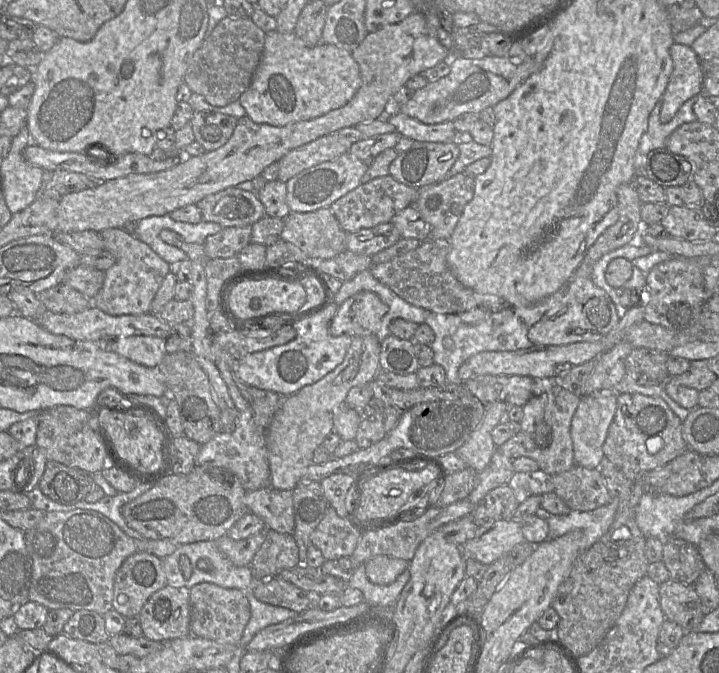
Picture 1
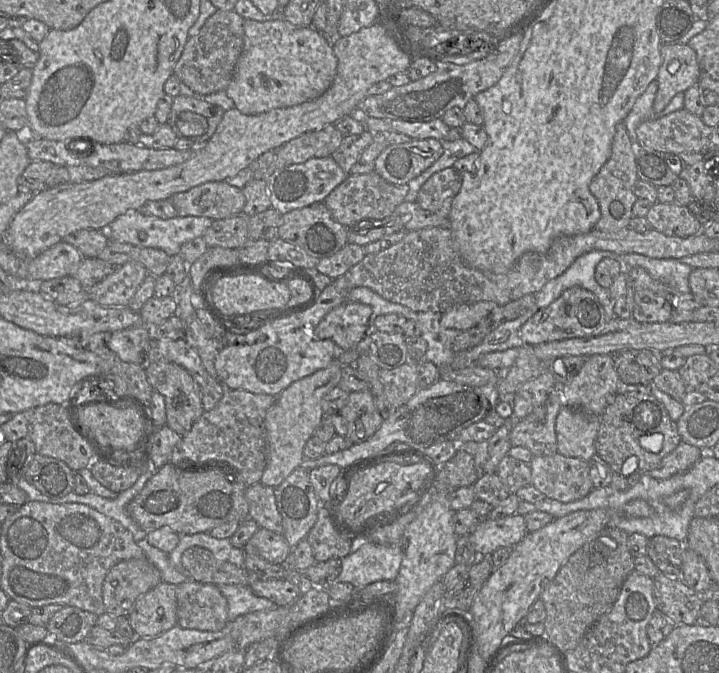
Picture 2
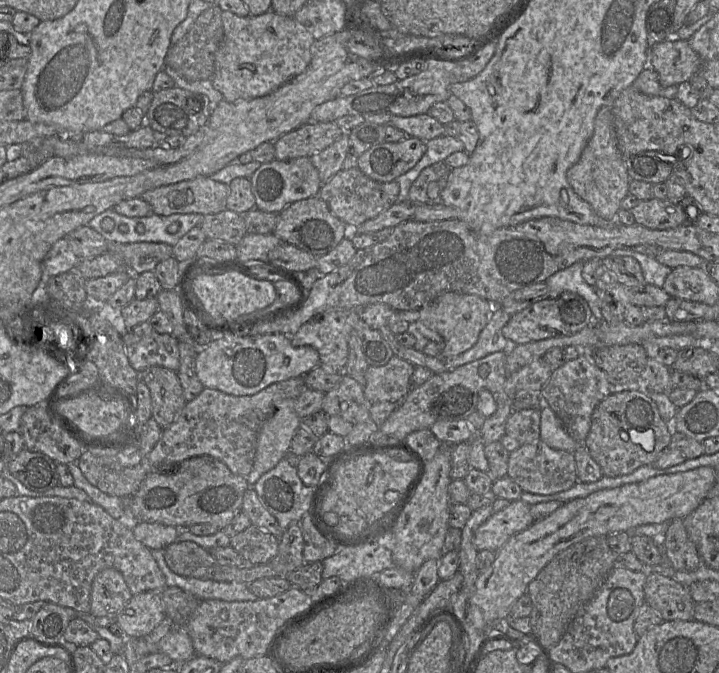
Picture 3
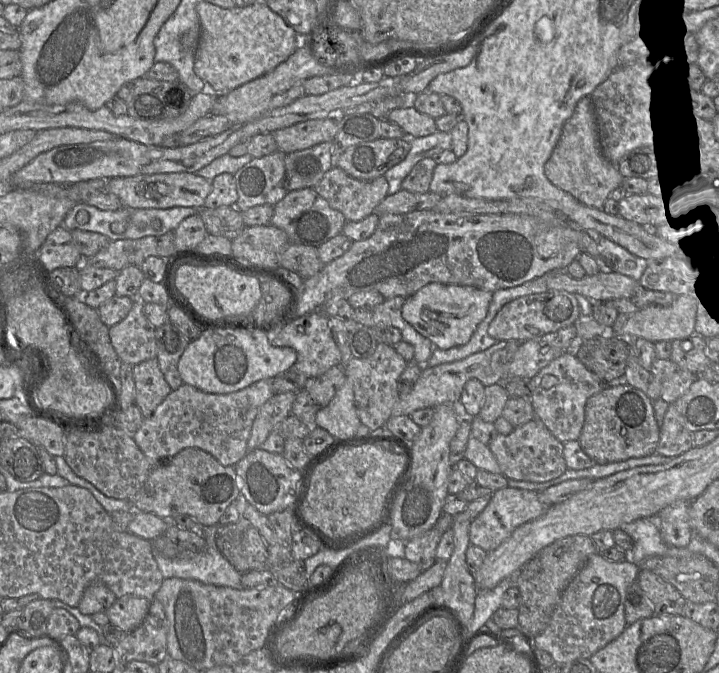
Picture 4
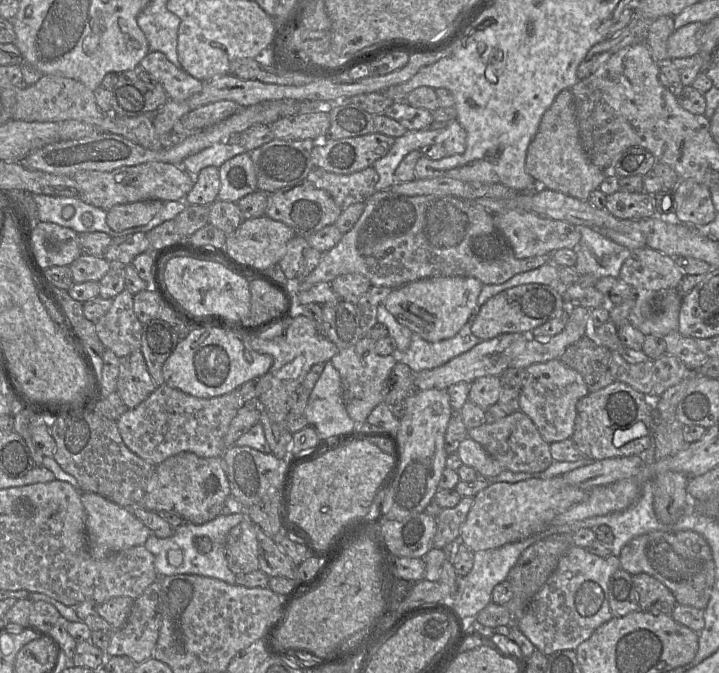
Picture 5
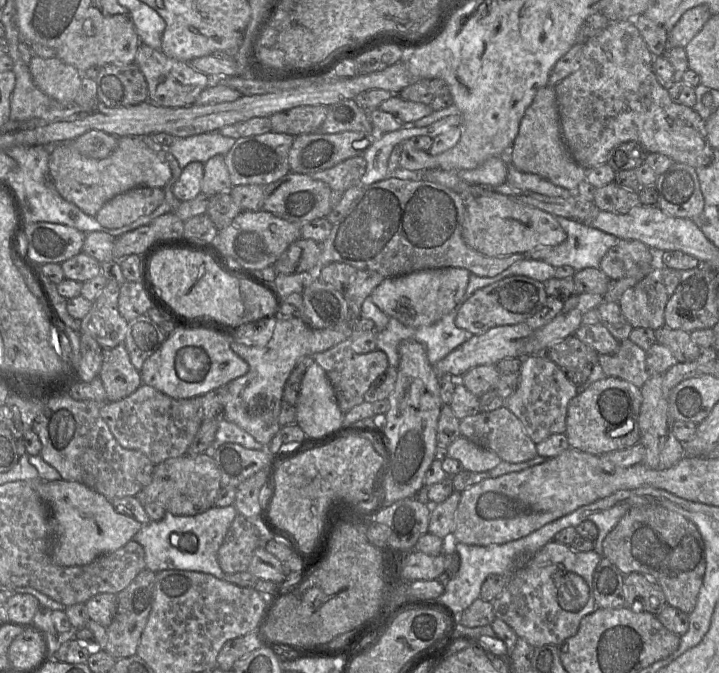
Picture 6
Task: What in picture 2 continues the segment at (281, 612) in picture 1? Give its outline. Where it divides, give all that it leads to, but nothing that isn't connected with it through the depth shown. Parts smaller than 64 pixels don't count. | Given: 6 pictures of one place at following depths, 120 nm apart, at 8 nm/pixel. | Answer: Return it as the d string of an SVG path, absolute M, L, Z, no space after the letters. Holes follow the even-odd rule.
M216 585L228 603L228 622L239 616L262 610L273 610L278 606L268 599L254 595L248 586Z

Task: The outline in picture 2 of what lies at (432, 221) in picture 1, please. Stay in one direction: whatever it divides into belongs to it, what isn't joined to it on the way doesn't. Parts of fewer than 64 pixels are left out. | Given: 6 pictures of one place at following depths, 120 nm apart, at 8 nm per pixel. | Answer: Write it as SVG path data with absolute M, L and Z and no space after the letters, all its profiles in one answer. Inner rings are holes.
M454 167L435 172L421 186L416 203L443 218L449 218L452 201L462 185L461 173Z

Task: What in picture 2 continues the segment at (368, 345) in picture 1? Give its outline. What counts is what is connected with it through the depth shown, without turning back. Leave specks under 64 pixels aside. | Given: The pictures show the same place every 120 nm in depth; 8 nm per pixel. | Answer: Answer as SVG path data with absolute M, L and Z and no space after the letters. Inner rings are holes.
M335 359L329 367L295 381L276 397L274 405L268 410L264 419L267 465L261 477L261 484L276 488L296 468L300 467L304 460L304 447L324 417L323 398L339 385L343 366L339 360Z

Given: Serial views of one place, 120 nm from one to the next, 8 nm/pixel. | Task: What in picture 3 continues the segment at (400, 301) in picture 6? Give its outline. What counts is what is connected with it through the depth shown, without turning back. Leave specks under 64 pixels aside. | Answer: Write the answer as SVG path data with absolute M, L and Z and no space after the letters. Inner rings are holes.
M446 292L419 309L420 321L429 329L439 333L444 340L442 356L444 359L459 355L471 348L478 340L480 332L497 305L474 294Z

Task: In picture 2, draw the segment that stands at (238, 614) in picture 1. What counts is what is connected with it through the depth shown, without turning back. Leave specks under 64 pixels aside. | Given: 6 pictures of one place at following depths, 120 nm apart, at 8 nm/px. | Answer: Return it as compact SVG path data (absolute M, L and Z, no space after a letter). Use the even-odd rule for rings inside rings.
M188 581L177 585L177 626L218 632L228 623L228 603L216 585Z

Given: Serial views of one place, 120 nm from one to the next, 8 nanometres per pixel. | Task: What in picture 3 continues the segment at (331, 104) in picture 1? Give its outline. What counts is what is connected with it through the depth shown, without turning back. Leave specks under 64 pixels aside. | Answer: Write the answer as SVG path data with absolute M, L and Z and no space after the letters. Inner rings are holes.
M272 9L261 15L238 16L222 11L224 36L215 53L214 74L211 83L228 102L266 96L292 78L303 73L311 61L311 48L315 38L293 17L282 16Z

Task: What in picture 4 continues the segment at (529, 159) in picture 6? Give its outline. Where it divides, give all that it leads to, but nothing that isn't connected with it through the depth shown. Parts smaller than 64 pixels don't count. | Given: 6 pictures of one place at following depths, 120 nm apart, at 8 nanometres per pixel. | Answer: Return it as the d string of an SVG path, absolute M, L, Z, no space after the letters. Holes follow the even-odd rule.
M590 96L577 102L571 117L563 125L559 140L545 163L544 172L553 185L570 193L584 205L600 210L612 191L622 186L624 178L616 165L602 153L594 104Z

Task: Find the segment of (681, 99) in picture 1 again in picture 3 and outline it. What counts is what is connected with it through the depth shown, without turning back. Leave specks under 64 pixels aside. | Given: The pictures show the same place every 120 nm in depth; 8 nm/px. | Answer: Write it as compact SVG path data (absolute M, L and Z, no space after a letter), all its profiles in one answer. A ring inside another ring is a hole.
M670 37L651 46L648 66L657 73L660 85L669 87L698 73L700 58L687 40Z

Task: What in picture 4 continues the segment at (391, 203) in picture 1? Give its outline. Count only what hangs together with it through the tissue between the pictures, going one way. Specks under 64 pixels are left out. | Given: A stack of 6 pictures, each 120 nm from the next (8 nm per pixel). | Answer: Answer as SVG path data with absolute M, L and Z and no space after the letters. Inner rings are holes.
M332 167L313 189L331 208L341 212L346 221L356 222L374 212L388 195L388 187L384 176L372 180L359 180L338 167Z

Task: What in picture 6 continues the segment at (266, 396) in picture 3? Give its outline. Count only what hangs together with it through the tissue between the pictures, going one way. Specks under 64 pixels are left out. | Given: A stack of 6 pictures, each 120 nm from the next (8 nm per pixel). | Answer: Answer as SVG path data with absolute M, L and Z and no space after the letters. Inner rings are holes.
M142 384L126 398L102 403L99 412L122 447L142 452L157 465L186 454L202 423L212 418L222 418L225 404L226 385L202 396L175 399Z

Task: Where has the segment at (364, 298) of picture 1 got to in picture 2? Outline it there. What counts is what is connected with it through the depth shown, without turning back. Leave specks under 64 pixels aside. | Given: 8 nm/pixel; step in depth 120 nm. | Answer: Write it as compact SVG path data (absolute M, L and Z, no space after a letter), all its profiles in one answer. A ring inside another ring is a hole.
M345 301L320 321L314 335L332 340L344 352L354 350L366 335L371 314L371 306Z

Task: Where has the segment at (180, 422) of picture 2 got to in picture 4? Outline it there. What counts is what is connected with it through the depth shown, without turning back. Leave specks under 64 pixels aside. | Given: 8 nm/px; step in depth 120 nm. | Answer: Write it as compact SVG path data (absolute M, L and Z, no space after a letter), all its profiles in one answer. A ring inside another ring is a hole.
M156 359L134 365L133 379L135 382L134 404L140 408L144 418L148 418L172 389L166 382Z

